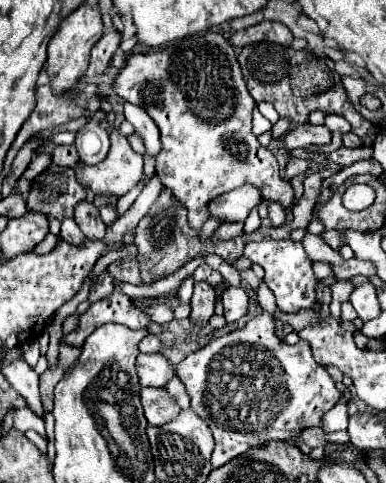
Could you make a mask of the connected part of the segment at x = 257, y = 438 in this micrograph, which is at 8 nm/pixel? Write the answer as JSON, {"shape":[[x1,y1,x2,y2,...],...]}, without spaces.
{"shape":[[260,313,242,329,212,339,200,351,190,353,182,363,178,363,176,373,186,385,186,391,192,399,192,409,214,433,216,447,212,451,212,467,222,467,230,459,246,453,252,447,260,447,262,443,274,439,290,441,298,437,306,427,322,427,322,417,342,397,326,369,314,361,308,343,302,341,296,345,286,345,278,339,274,333,274,315,270,313]]}

